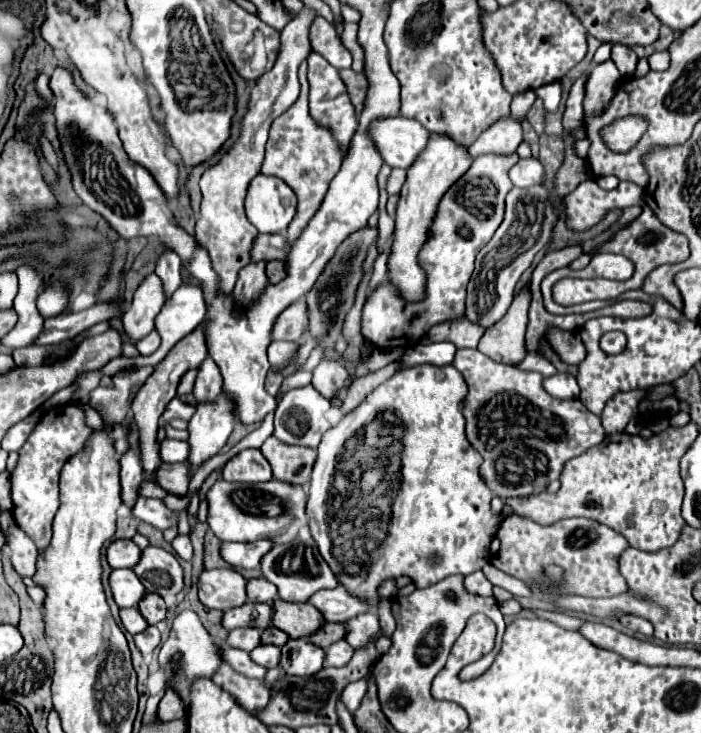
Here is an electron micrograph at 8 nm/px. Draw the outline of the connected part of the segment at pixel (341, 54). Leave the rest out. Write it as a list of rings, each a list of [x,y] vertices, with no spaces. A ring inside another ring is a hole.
[[[316,16],[312,20],[312,26],[309,28],[309,39],[312,50],[318,52],[332,66],[336,66],[338,70],[351,68],[352,54],[342,46],[341,40],[336,36],[335,26],[328,24],[326,19]]]

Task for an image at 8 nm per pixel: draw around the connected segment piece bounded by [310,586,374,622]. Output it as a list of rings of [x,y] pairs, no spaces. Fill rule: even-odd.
[[[344,586],[316,592],[310,598],[310,604],[316,606],[324,614],[326,622],[346,622],[360,612],[374,610],[374,604],[368,604],[366,600],[358,600],[358,598],[350,596],[344,590]]]

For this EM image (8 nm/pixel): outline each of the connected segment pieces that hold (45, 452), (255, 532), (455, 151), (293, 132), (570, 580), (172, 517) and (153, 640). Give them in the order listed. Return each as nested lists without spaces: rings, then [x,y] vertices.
[[[64,404],[54,410],[48,410],[42,422],[28,436],[26,444],[18,450],[18,466],[12,470],[12,500],[14,500],[14,520],[28,534],[42,554],[52,540],[52,518],[60,508],[58,496],[58,478],[62,466],[70,456],[82,450],[84,442],[90,436],[90,428],[84,424],[84,412],[76,404]]]
[[[218,478],[206,492],[208,500],[208,526],[220,540],[232,542],[256,542],[268,538],[274,544],[290,542],[298,536],[298,530],[308,524],[306,518],[306,490],[304,486],[292,486],[292,482],[268,482],[242,484],[226,482]]]
[[[430,134],[428,146],[420,152],[416,162],[408,168],[406,182],[402,186],[402,196],[396,212],[396,228],[394,228],[394,244],[388,262],[388,278],[402,292],[406,300],[422,300],[424,296],[424,270],[418,266],[418,252],[428,238],[428,228],[432,224],[436,206],[444,192],[470,168],[474,158],[468,158],[466,146],[456,146],[452,138],[444,138],[444,134]]]
[[[304,60],[300,64],[300,70],[298,70],[302,92],[300,92],[296,104],[292,104],[290,110],[286,110],[282,116],[278,116],[272,122],[270,138],[268,138],[268,144],[266,144],[266,156],[264,156],[264,162],[262,162],[262,174],[282,178],[294,190],[294,194],[298,198],[296,218],[290,222],[288,236],[300,236],[300,232],[306,228],[308,220],[320,208],[320,202],[324,200],[324,194],[328,192],[328,186],[330,186],[332,178],[338,174],[340,162],[342,162],[338,144],[334,142],[330,130],[314,124],[314,120],[308,114],[306,68],[308,68],[308,62]]]
[[[512,514],[504,518],[492,540],[490,564],[524,582],[542,580],[542,568],[546,564],[558,564],[566,572],[560,590],[568,594],[608,598],[628,592],[628,584],[618,572],[618,556],[624,548],[628,548],[628,542],[622,534],[588,518],[570,518],[540,526],[528,518]]]
[[[140,496],[132,514],[142,520],[142,522],[148,522],[152,526],[156,526],[158,530],[168,530],[168,528],[176,528],[178,522],[180,522],[180,514],[170,510],[162,498],[146,498],[146,496]]]
[[[148,626],[144,632],[134,636],[134,642],[142,654],[150,654],[160,644],[160,632],[156,626]]]

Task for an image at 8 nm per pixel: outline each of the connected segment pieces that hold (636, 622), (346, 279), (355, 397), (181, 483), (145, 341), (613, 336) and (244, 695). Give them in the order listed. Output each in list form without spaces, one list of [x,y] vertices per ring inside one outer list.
[[[622,616],[620,622],[622,622],[622,626],[630,628],[634,632],[640,632],[644,636],[652,636],[652,632],[654,632],[652,624],[648,620],[644,620],[644,618],[638,618],[638,616]]]
[[[364,228],[364,230],[358,230],[356,234],[352,234],[352,238],[344,240],[340,244],[336,256],[328,262],[326,270],[318,278],[316,288],[306,294],[306,304],[308,304],[308,314],[310,314],[310,334],[316,336],[320,340],[320,346],[326,348],[326,354],[324,354],[326,358],[340,360],[340,354],[336,354],[332,350],[332,346],[336,344],[336,340],[340,336],[346,312],[354,304],[354,294],[362,280],[362,262],[364,262],[366,250],[374,242],[376,234],[378,234],[376,228]]]
[[[388,364],[386,368],[382,370],[376,370],[372,374],[366,374],[362,378],[356,378],[354,384],[350,386],[348,394],[344,396],[344,406],[342,406],[342,412],[350,412],[354,410],[376,386],[380,386],[382,382],[386,382],[394,372],[398,372],[400,366],[398,364]]]
[[[188,460],[176,464],[162,464],[158,470],[158,484],[176,496],[186,496],[188,484],[192,480],[192,466]]]
[[[152,330],[148,336],[142,338],[142,342],[136,344],[136,348],[140,350],[142,356],[150,356],[160,348],[160,334],[156,330]]]
[[[606,332],[600,338],[600,348],[608,355],[620,354],[626,348],[626,336],[622,332]]]
[[[224,664],[224,668],[220,668],[218,674],[214,674],[212,682],[216,682],[216,686],[220,686],[220,688],[228,690],[232,696],[236,696],[240,706],[244,706],[246,710],[250,710],[256,716],[270,702],[270,692],[264,682],[244,678],[242,674],[232,670],[228,664]]]

